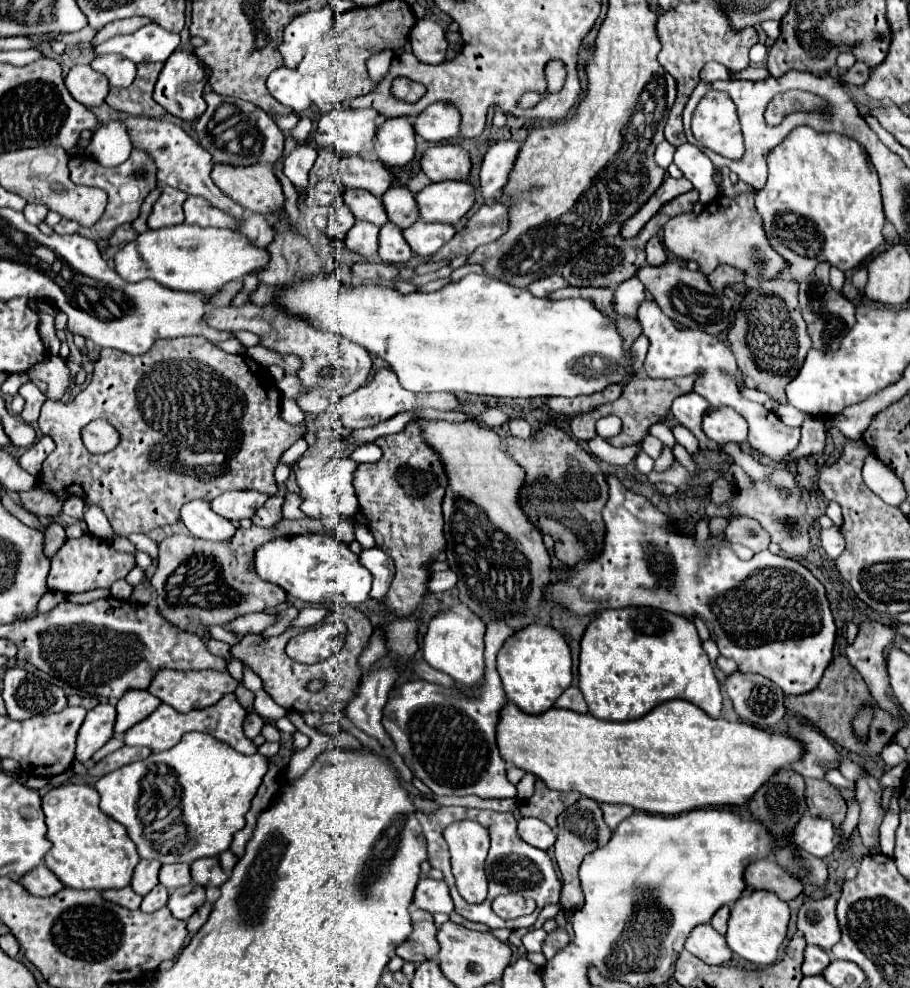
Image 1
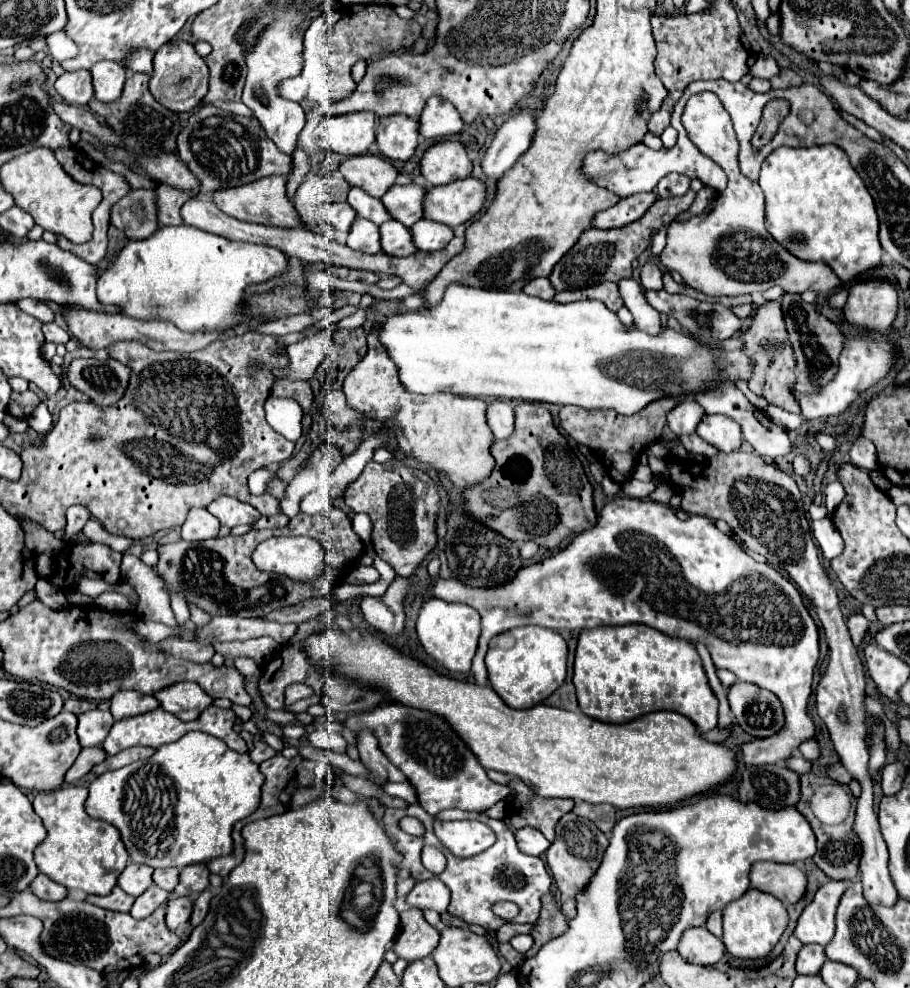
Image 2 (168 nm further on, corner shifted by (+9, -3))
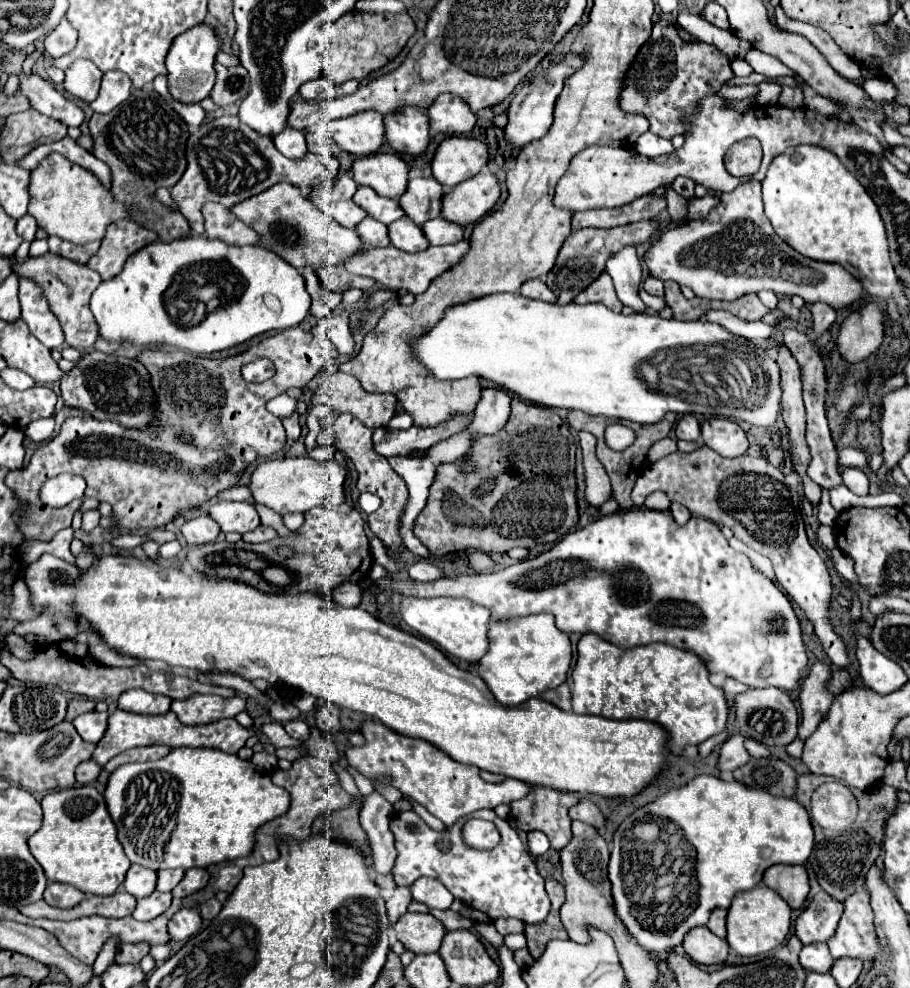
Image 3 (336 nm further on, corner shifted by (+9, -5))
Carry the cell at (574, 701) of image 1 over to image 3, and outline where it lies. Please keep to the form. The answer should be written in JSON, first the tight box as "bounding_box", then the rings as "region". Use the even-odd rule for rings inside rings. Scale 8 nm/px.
{"bounding_box":[541,684,571,712],"region":[[[561,684],[561,686],[555,688],[555,690],[547,690],[547,692],[541,694],[541,698],[543,698],[545,702],[555,704],[557,708],[561,708],[561,710],[565,710],[565,712],[571,710],[571,688],[569,688],[569,684]]]}

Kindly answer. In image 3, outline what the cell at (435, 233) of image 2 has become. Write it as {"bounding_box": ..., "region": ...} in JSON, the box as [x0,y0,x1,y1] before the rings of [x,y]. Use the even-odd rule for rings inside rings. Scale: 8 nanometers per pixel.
{"bounding_box":[421,218,463,246],"region":[[[433,218],[427,220],[427,224],[421,226],[425,238],[429,240],[431,246],[439,246],[439,244],[455,244],[463,238],[463,228],[457,224],[451,224],[443,218]]]}

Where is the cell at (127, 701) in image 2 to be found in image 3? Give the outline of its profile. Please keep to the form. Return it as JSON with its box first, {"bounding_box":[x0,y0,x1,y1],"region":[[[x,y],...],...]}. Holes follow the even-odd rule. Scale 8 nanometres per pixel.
{"bounding_box":[117,690,171,715],"region":[[[127,690],[119,696],[117,708],[135,712],[135,714],[159,715],[169,712],[171,698],[167,696],[153,696],[143,690]]]}

